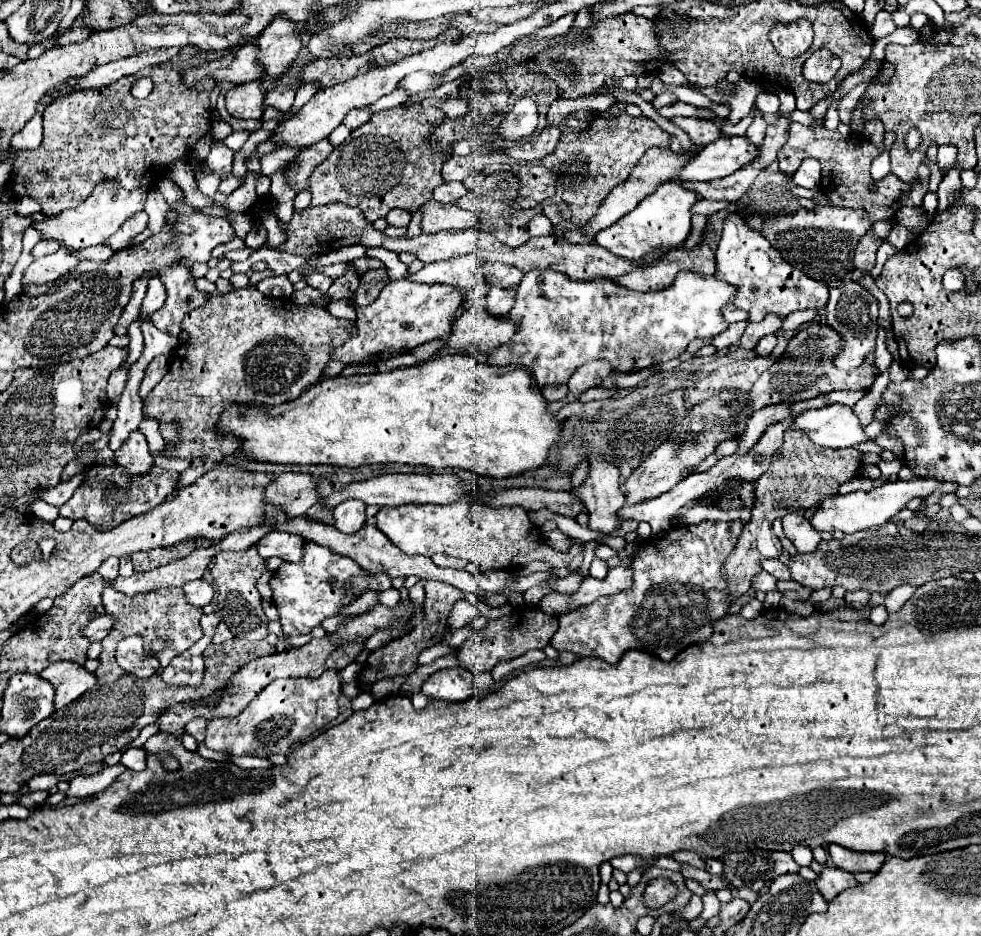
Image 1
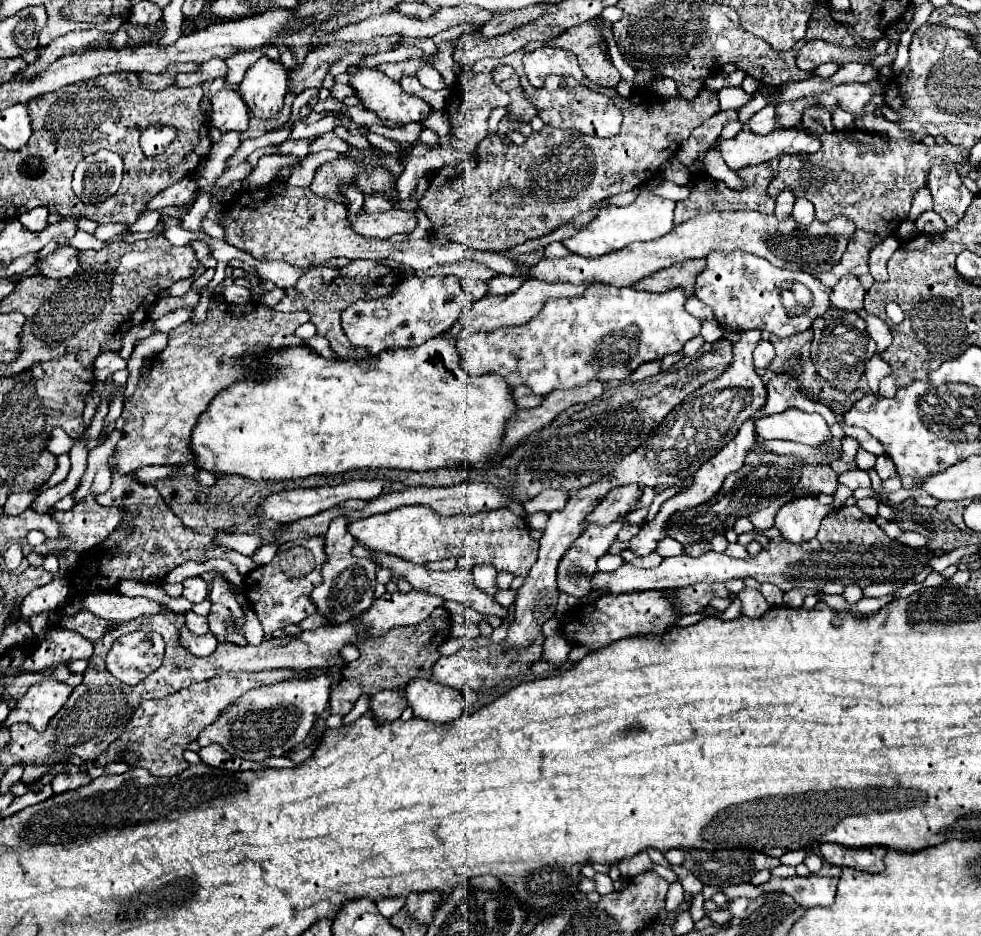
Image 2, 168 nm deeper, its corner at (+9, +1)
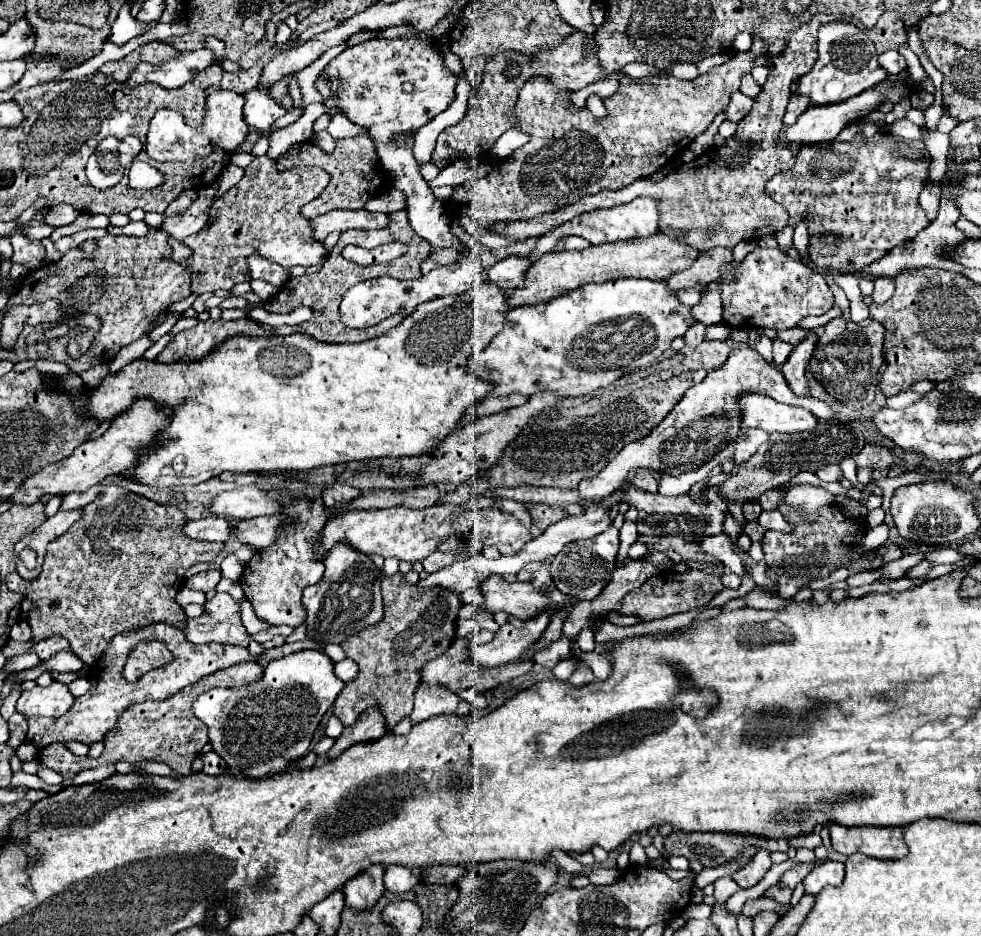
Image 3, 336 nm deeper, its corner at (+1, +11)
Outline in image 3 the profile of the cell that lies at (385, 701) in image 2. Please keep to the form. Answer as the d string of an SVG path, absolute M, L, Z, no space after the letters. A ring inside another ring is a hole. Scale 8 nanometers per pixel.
M368 711L364 713L364 717L352 725L352 727L346 727L342 731L342 735L336 739L334 747L326 753L326 759L336 759L342 755L344 749L356 745L356 743L366 743L366 741L376 741L380 739L382 735L386 735L386 729L384 729L384 719L380 719L380 715L376 711Z

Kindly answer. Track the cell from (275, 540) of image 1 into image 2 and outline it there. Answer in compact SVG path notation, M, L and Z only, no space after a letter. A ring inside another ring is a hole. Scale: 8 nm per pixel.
M252 533L252 535L220 535L220 545L234 549L242 555L254 555L262 545L266 545L266 539L258 533Z

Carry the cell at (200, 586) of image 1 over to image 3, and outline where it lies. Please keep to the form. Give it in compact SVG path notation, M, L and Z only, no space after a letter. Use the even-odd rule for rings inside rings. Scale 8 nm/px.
M218 569L216 571L206 571L206 573L198 573L198 575L190 577L190 579L186 579L186 587L208 593L208 591L212 591L218 585L220 579L222 579L222 575L220 575Z

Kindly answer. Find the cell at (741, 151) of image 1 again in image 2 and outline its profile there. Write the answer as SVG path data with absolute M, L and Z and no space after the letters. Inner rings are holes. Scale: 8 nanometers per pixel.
M788 129L788 131L772 131L768 135L756 135L750 131L740 131L736 137L732 139L718 139L716 145L712 147L732 171L750 167L750 165L758 165L764 161L770 161L774 157L780 155L794 155L794 153L816 153L820 149L820 141L810 135L810 133L802 133L796 129Z

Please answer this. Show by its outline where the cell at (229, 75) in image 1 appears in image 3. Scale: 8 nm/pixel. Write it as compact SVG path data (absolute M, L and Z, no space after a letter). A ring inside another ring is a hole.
M196 49L196 51L178 51L166 63L138 63L136 69L126 79L128 87L138 87L144 83L156 83L164 89L176 89L184 83L192 81L196 73L204 71L212 65L212 51L210 49Z

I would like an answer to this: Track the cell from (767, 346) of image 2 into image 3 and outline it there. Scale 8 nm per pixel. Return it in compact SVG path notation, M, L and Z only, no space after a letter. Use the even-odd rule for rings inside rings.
M774 339L774 361L776 361L778 367L788 359L790 351L792 351L792 345L790 343L784 343L780 339Z

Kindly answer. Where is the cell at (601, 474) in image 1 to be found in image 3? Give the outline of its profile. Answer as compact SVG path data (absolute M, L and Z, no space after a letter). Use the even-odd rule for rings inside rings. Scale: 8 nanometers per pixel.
M610 525L602 535L596 535L588 541L574 541L572 545L566 545L564 551L560 551L552 563L550 563L550 575L558 591L570 597L582 599L594 599L612 579L612 571L616 567L616 555L618 555L618 529Z

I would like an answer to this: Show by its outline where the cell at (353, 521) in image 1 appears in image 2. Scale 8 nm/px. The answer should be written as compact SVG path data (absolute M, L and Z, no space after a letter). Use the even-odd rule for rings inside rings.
M340 515L330 521L330 527L326 531L326 553L328 561L322 567L322 585L312 591L312 601L316 603L318 611L328 619L328 623L344 623L362 611L366 611L374 601L374 587L376 587L376 569L378 565L370 559L356 559L350 557L350 549L356 545L356 539L352 539L348 531L350 521Z

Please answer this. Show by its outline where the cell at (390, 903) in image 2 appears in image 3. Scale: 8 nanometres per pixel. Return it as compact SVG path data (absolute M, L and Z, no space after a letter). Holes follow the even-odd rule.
M388 865L386 873L384 873L384 885L388 891L404 893L418 883L418 877L420 877L420 869L410 869L410 867L402 867L402 865Z

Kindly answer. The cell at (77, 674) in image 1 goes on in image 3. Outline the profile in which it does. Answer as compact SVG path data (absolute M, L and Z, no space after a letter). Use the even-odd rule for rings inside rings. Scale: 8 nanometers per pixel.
M54 681L48 687L34 687L24 691L16 703L16 711L26 717L60 717L72 707L74 697L64 683Z

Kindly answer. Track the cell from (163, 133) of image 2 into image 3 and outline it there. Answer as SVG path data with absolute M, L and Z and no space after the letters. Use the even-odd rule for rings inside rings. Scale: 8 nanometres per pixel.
M214 91L206 101L206 115L202 125L194 129L179 119L179 113L172 110L158 110L150 121L146 135L146 153L154 161L188 161L198 157L208 157L212 151L222 149L224 153L234 153L246 139L248 127L242 115L244 97L234 91Z

